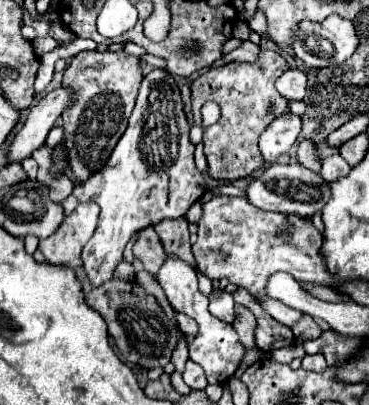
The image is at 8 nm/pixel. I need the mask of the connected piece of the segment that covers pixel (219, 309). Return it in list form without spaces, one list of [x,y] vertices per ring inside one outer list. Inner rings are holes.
[[[213,289],[209,295],[209,311],[217,319],[225,323],[233,323],[235,311],[233,311],[233,295],[223,289]]]

